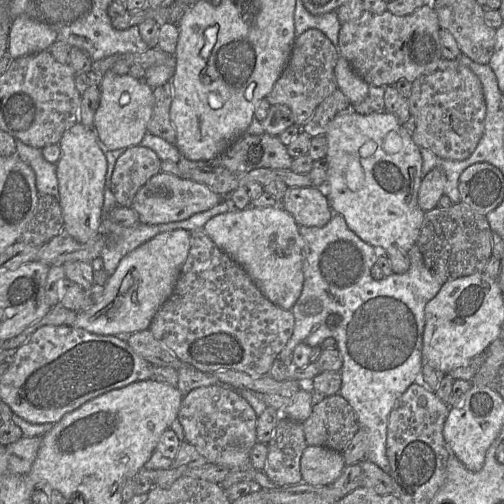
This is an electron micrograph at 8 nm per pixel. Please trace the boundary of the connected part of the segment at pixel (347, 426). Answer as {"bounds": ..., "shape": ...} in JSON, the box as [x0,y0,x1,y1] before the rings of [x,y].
{"bounds":[302,394,359,452],"shape":[[[336,394],[315,403],[302,427],[308,446],[342,452],[358,431],[359,422],[347,400]]]}

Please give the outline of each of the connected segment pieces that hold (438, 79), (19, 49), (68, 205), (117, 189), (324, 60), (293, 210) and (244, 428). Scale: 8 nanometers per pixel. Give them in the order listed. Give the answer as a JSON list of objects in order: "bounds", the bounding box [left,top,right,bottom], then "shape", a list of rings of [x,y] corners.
[{"bounds":[408,66,486,161],"shape":[[[459,66],[445,71],[437,70],[420,76],[412,83],[408,104],[410,115],[415,119],[412,139],[419,148],[429,149],[443,159],[455,161],[465,160],[474,152],[484,133],[486,103],[482,84],[469,67]]]},{"bounds":[7,15,57,59],"shape":[[[20,15],[10,25],[7,54],[11,59],[47,50],[57,39],[57,33],[28,16]]]},{"bounds":[55,122,107,243],"shape":[[[76,122],[64,132],[58,145],[60,157],[55,165],[63,229],[78,242],[85,243],[99,234],[107,171],[107,149],[99,142],[94,128],[87,128],[80,122]]]},{"bounds":[110,145,161,207],"shape":[[[137,145],[127,149],[117,159],[110,189],[117,205],[131,207],[138,190],[160,170],[161,160],[150,148]]]},{"bounds":[265,28,339,128],"shape":[[[316,28],[306,30],[295,39],[284,71],[265,98],[270,105],[288,106],[293,114],[294,125],[302,128],[319,104],[338,89],[334,69],[339,56],[338,48],[322,31]]]},{"bounds":[279,186,334,227],"shape":[[[314,186],[288,187],[279,206],[294,218],[298,226],[323,227],[334,214],[327,197]]]},{"bounds":[178,385,257,471],"shape":[[[210,385],[191,390],[183,397],[178,420],[185,440],[193,445],[208,463],[226,466],[230,471],[250,471],[250,451],[257,442],[257,415],[237,390]]]}]

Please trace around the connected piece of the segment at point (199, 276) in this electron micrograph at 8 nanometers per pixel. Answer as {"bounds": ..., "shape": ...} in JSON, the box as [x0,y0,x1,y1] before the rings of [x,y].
{"bounds":[149,229,295,378],"shape":[[[196,229],[190,232],[190,249],[187,259],[182,267],[180,276],[175,285],[172,295],[168,300],[161,306],[158,312],[155,314],[151,321],[149,330],[160,343],[166,346],[172,353],[174,353],[177,358],[179,358],[185,364],[193,366],[197,370],[204,373],[213,373],[222,370],[236,370],[244,372],[254,378],[261,378],[263,376],[269,375],[269,370],[273,361],[278,357],[281,350],[285,347],[288,340],[291,338],[295,319],[292,311],[284,310],[263,296],[260,290],[253,283],[248,274],[244,269],[234,262],[228,255],[222,252],[215,243],[210,239],[210,237],[202,229]]]}

